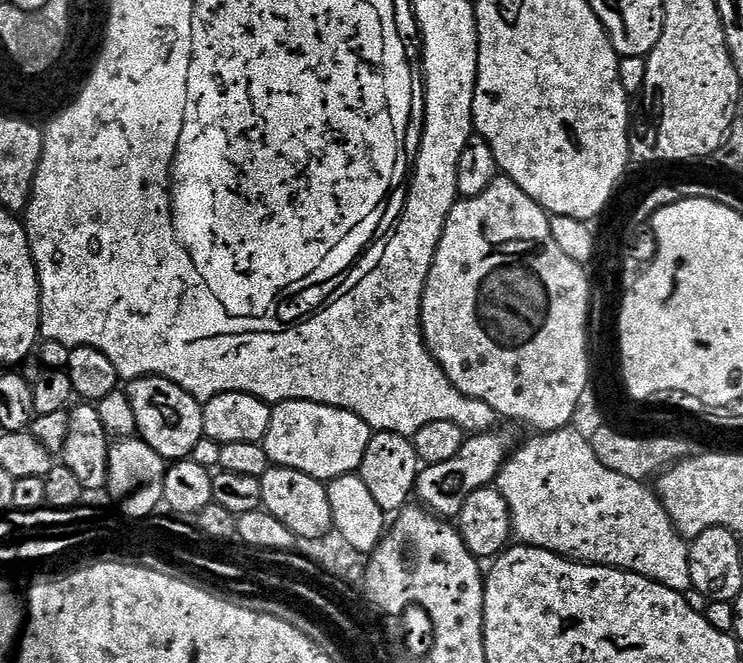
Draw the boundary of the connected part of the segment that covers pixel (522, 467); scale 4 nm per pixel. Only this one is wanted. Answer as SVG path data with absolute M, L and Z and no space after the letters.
M569 426L556 432L533 435L529 444L521 448L519 445L509 455L496 477L494 486L510 506L513 537L529 548L550 550L582 564L621 568L624 572L650 578L675 592L687 593L692 588L689 541L674 526L659 495L653 489L651 492L645 481L626 478L626 474L614 474L610 466L602 466L602 462L598 462L598 454L594 454L591 439L574 429Z

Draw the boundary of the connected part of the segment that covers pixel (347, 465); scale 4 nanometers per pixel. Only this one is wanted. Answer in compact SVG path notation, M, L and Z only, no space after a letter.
M284 400L272 408L270 430L266 430L262 443L273 466L302 470L310 478L331 482L359 473L362 454L366 454L373 435L370 425L350 410L305 400Z

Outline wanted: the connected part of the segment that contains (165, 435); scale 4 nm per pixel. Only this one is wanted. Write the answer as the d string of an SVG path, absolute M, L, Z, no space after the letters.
M143 376L129 380L126 391L130 398L130 407L134 410L134 422L139 439L146 441L150 450L154 450L165 462L187 460L194 446L205 439L202 426L204 409L201 401L195 400L189 392L182 390L174 382L161 376Z

